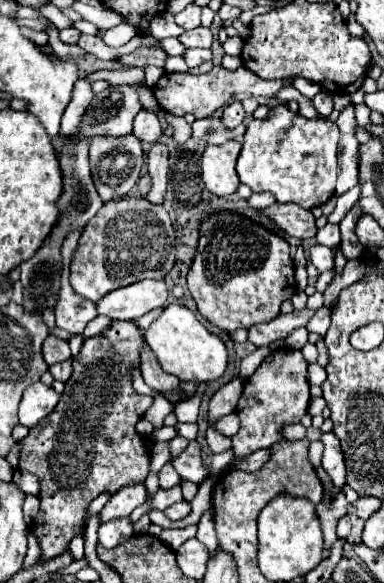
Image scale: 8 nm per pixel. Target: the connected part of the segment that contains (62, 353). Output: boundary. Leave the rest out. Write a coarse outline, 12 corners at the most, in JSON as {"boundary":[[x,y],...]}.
{"boundary":[[49,334],[43,344],[47,364],[71,358],[69,344]]}

